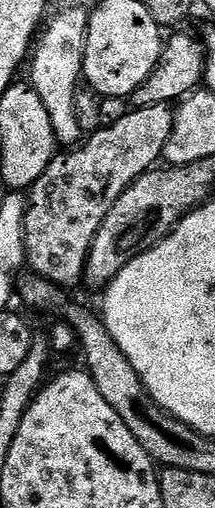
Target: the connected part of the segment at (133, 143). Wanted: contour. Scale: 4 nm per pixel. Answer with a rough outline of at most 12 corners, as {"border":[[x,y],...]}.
{"border":[[171,105],[57,153],[26,198],[31,273],[84,282],[102,220],[163,159]]}

